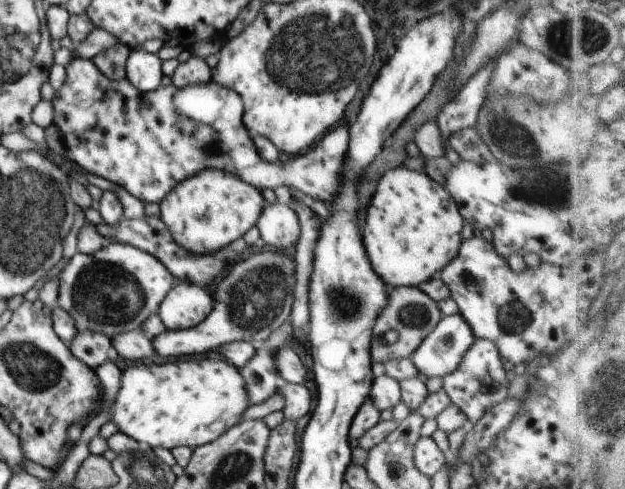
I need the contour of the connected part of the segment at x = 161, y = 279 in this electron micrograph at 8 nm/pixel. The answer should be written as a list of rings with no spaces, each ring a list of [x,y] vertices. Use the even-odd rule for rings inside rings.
[[[113,242],[92,254],[77,252],[58,275],[57,306],[74,319],[79,332],[99,332],[112,338],[115,334],[141,329],[151,314],[157,314],[161,302],[177,283],[171,272],[154,255],[129,244]]]

